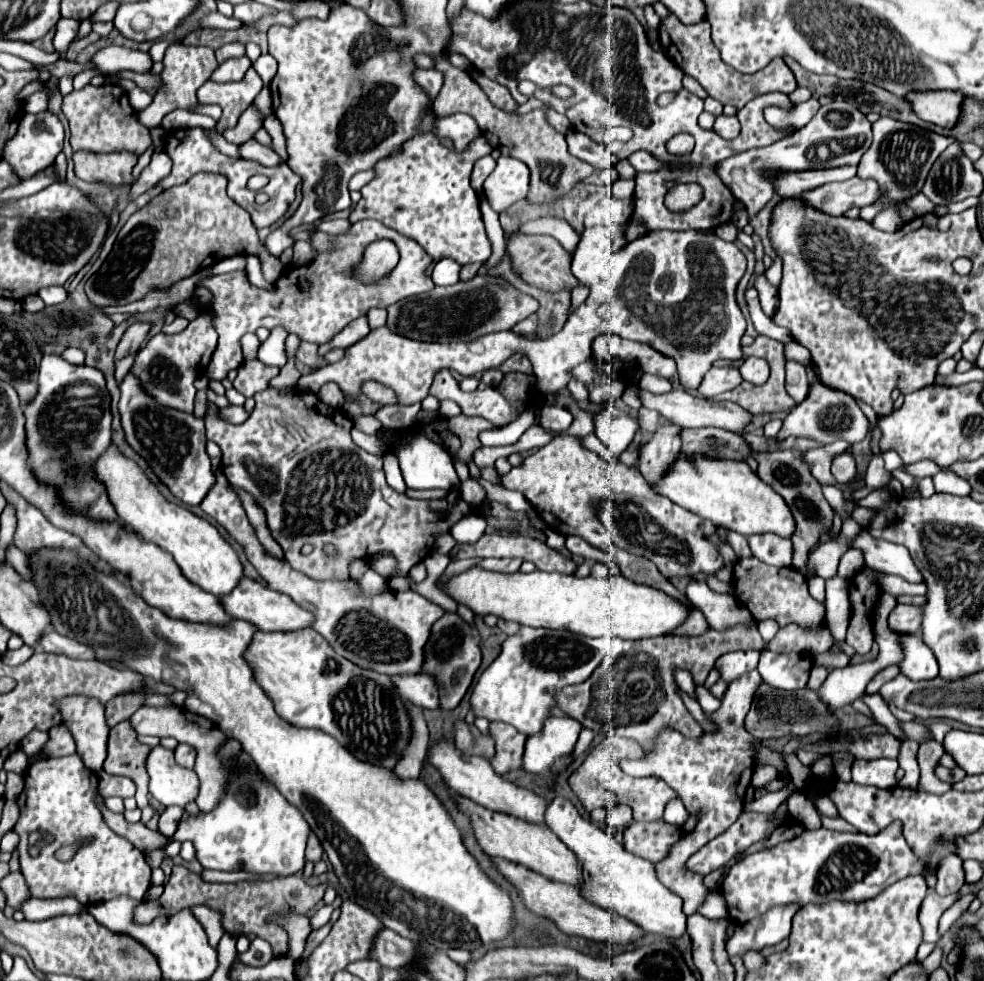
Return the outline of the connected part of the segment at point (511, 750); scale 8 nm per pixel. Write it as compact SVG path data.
M490 723L490 733L496 741L496 755L490 759L494 771L504 775L512 769L520 769L520 755L524 753L526 735L520 735L506 723Z

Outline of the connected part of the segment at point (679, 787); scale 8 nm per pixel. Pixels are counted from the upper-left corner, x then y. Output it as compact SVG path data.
M752 671L748 675L742 675L740 679L734 679L728 683L728 691L722 697L722 707L716 711L716 715L710 715L710 719L718 725L716 735L704 733L700 739L684 739L676 731L662 731L656 737L654 749L640 761L624 761L622 769L628 775L644 777L644 775L656 775L664 779L674 791L678 791L684 807L688 813L698 813L700 821L694 827L692 835L684 839L684 843L676 843L676 851L668 855L664 863L656 863L658 879L676 895L684 899L684 913L692 915L710 893L716 889L708 889L704 885L704 877L700 873L694 873L686 867L686 861L692 853L696 853L700 847L704 847L710 839L724 833L740 815L746 787L750 785L750 777L754 771L754 759L752 759L752 743L758 743L748 735L744 729L744 717L750 709L750 703L756 695L756 689L762 685L762 677L758 671Z

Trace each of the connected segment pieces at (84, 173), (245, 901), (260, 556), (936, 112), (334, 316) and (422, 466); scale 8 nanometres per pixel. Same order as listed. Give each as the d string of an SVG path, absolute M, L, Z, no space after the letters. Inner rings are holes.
M74 151L76 175L88 181L108 181L108 183L130 183L132 167L136 165L138 155L132 153L92 153L92 151Z
M182 865L172 867L172 875L168 883L164 885L164 893L156 901L144 901L134 909L134 923L152 923L160 915L174 915L186 907L192 905L208 905L224 915L224 929L238 937L238 935L256 935L256 937L266 937L266 941L274 947L274 957L286 955L288 951L288 937L286 931L274 923L268 921L268 917L276 911L286 911L292 909L296 913L306 913L314 903L318 903L330 883L324 881L316 887L306 885L302 877L278 877L272 881L254 881L254 883L206 883L202 881L200 875L188 871Z
M222 473L216 475L216 483L200 503L200 509L216 519L240 545L244 545L248 561L268 581L270 589L290 595L300 607L316 615L312 629L318 631L338 655L350 659L360 667L382 671L386 675L410 675L420 671L420 651L428 641L432 623L444 615L442 607L428 601L416 591L390 589L376 595L362 595L360 587L352 581L348 583L348 589L344 589L338 581L314 581L304 573L294 571L288 561L272 557L258 541L256 531L246 517L242 501L230 489L228 479Z
M926 91L922 95L910 95L908 101L912 101L920 119L942 127L952 127L958 119L964 97L960 91Z
M358 221L340 235L316 231L310 239L310 245L314 249L312 261L308 265L286 269L282 273L284 279L278 277L274 289L270 291L254 287L246 279L244 271L216 275L200 283L200 287L206 287L212 293L212 299L202 307L202 311L210 313L212 325L218 333L218 347L206 367L208 379L224 379L228 371L239 368L244 361L240 339L260 327L284 327L288 333L296 333L302 341L322 345L332 335L342 331L342 327L346 327L350 321L366 315L368 309L388 307L400 299L426 293L434 287L432 279L424 275L424 269L432 263L430 255L414 239L400 235L378 221ZM376 239L394 241L400 251L400 261L386 279L378 283L362 283L356 277L356 267L362 261L364 249Z
M412 439L398 455L402 477L410 489L446 489L460 485L452 457L430 439Z

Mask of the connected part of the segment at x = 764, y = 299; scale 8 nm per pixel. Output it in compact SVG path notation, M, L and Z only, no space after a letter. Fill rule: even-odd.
M765 274L755 279L754 287L758 291L758 297L763 312L773 317L779 305L778 290L766 279Z

